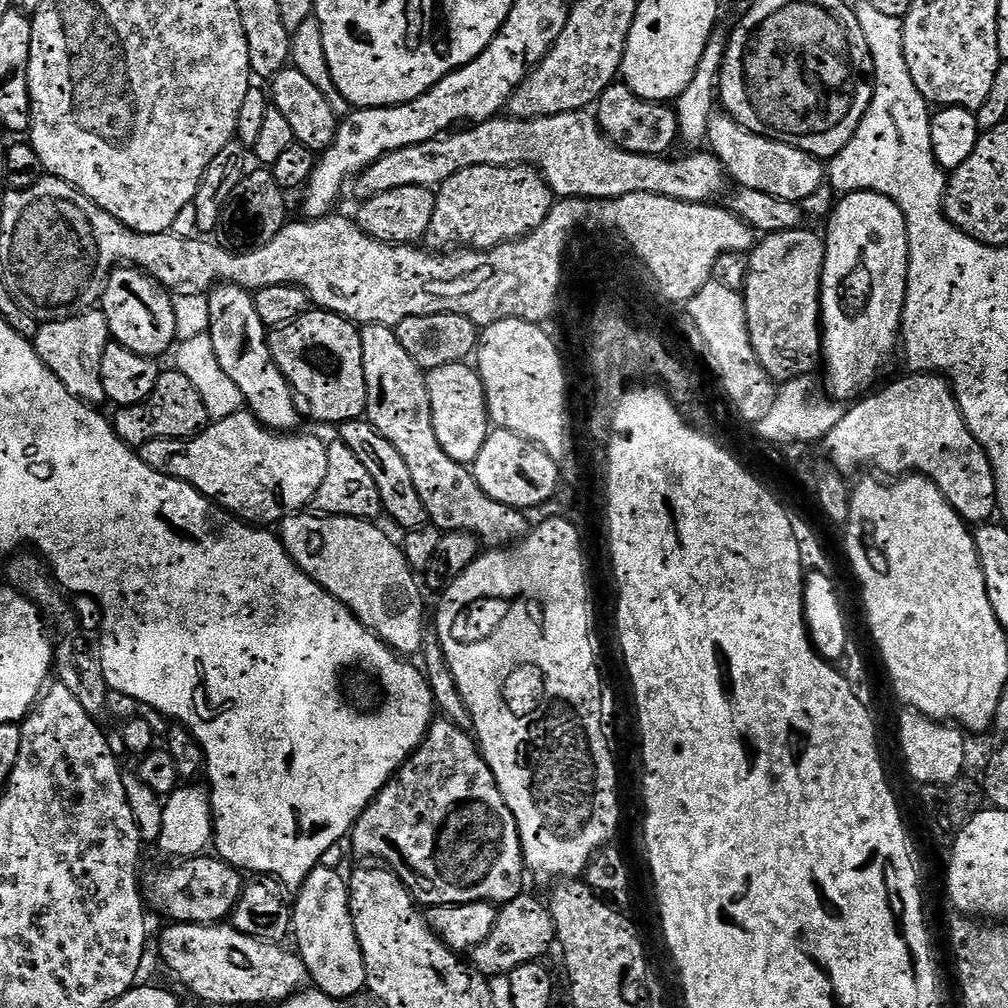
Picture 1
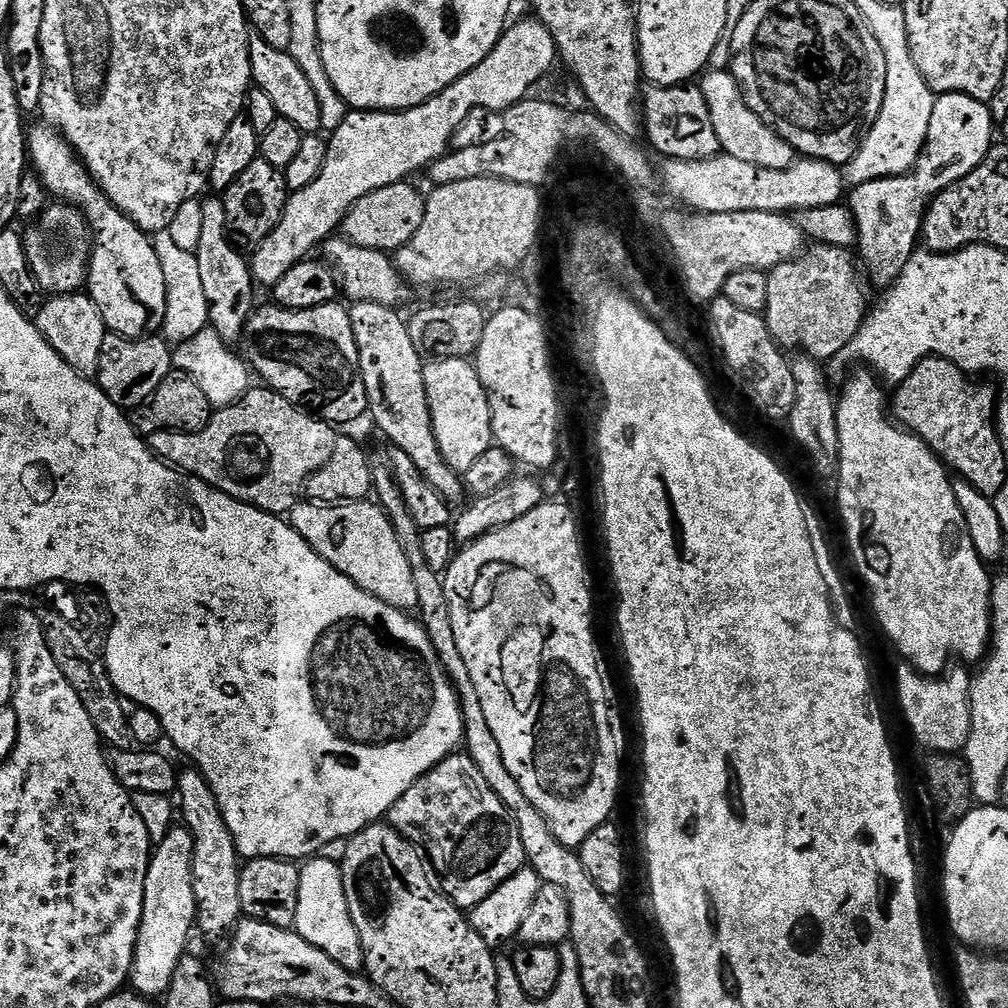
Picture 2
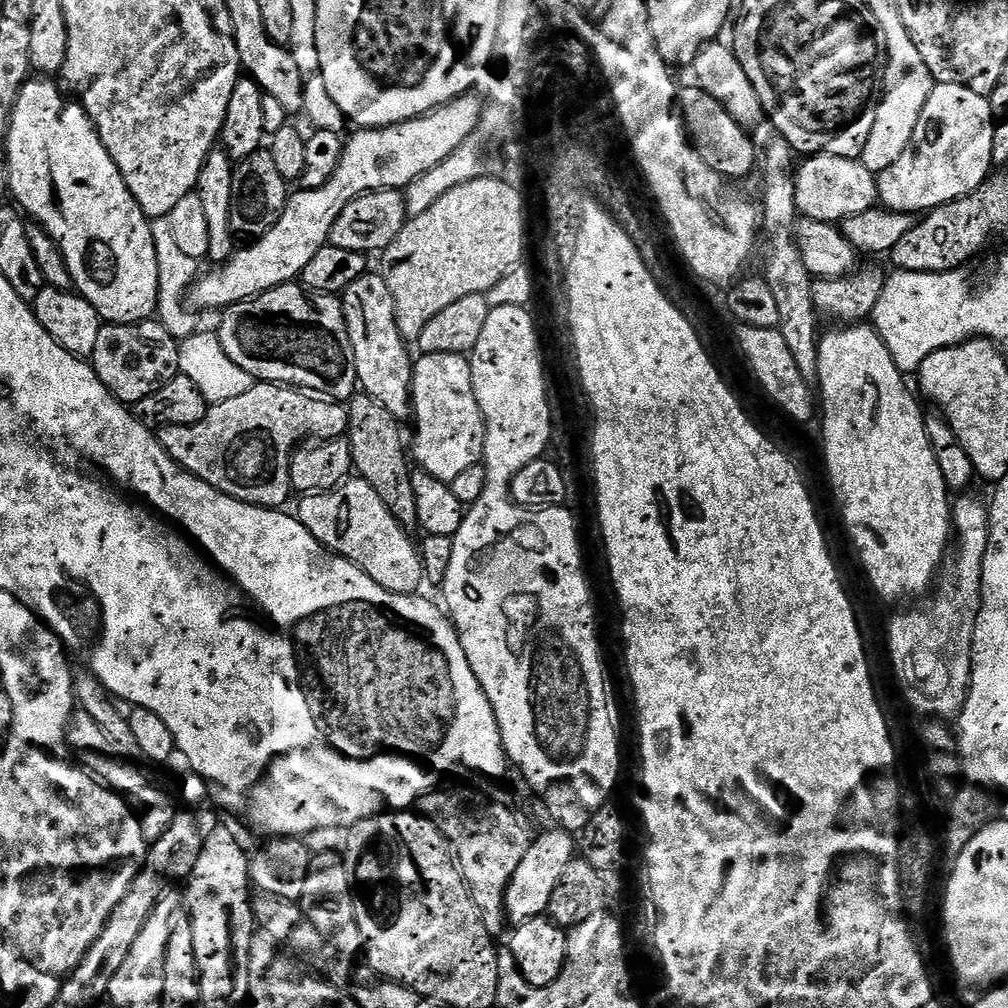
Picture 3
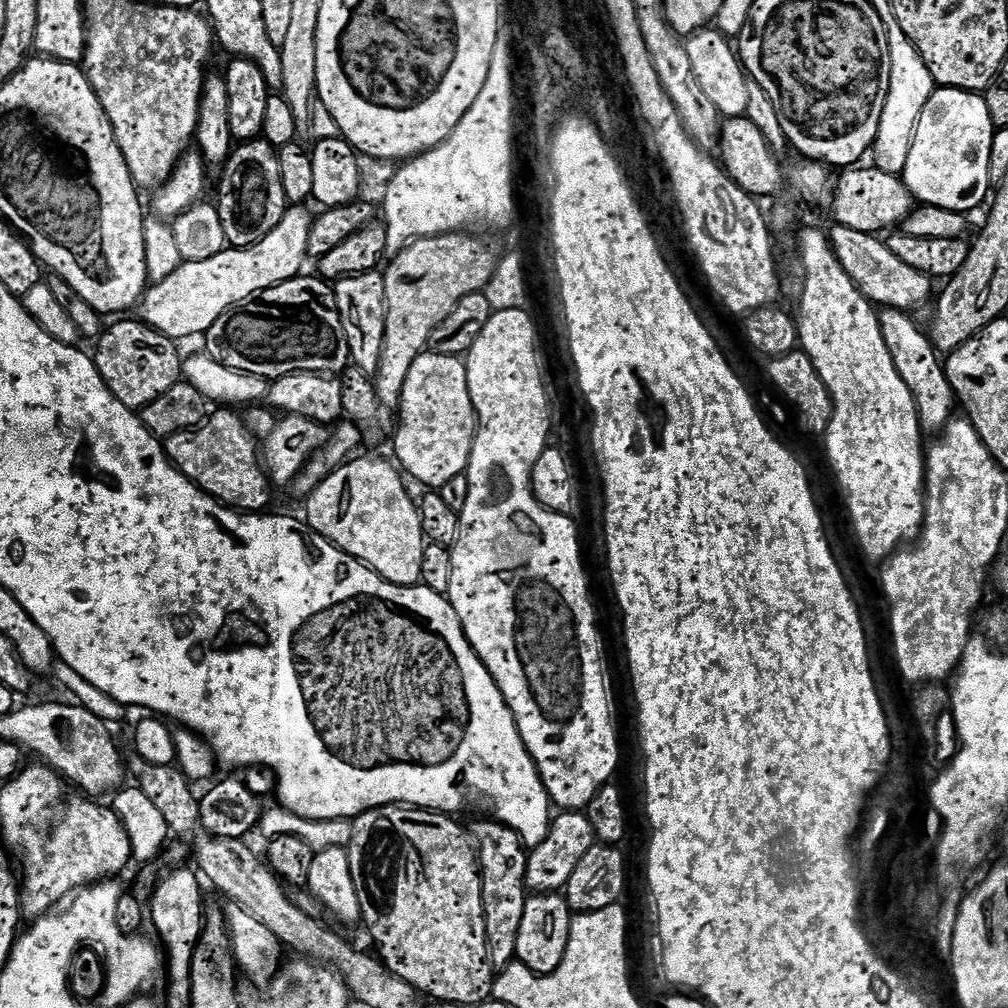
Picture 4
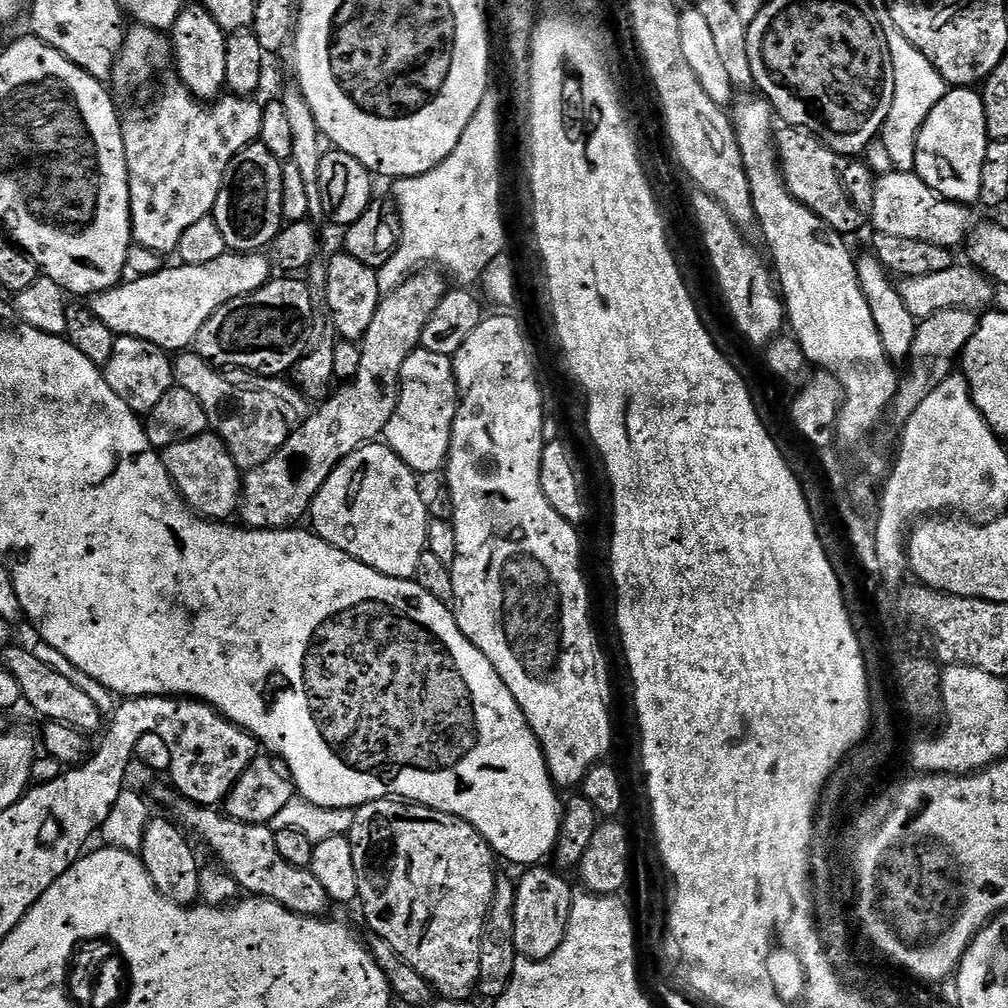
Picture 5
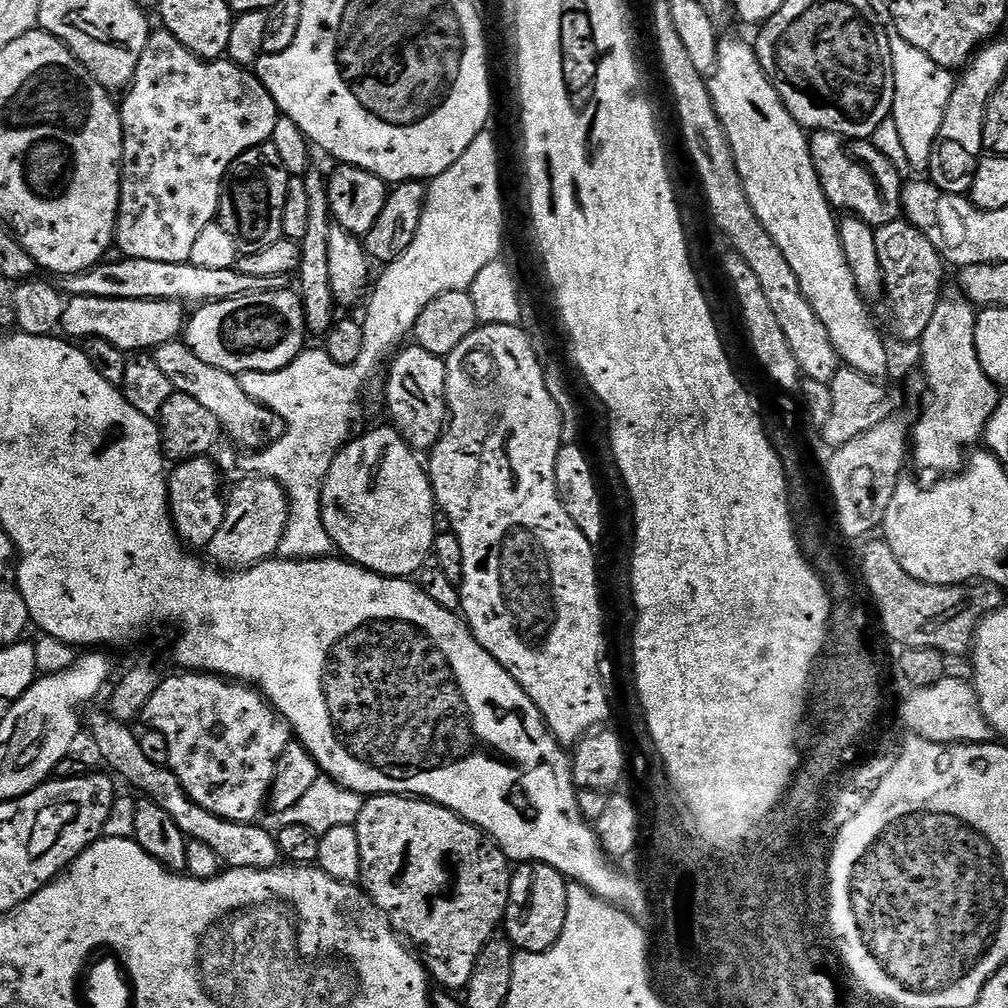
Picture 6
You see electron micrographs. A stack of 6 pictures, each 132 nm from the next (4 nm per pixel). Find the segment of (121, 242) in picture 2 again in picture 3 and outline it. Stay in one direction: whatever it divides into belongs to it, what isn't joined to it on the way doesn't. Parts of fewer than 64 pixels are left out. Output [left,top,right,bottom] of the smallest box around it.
[2,78,159,324]

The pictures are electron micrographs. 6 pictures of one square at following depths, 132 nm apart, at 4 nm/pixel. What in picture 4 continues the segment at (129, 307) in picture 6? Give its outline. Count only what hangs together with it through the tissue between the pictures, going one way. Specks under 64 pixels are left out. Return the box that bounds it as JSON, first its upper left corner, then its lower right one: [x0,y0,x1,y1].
[138,206,313,342]

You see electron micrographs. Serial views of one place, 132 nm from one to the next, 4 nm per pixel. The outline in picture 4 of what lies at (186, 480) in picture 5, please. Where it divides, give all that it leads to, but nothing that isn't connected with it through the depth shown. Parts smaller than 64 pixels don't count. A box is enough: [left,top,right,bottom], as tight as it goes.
[163,410,273,514]

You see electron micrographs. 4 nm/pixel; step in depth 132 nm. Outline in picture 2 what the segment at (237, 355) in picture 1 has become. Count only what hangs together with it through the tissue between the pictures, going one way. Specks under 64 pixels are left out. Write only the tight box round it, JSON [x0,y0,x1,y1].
[195,199,258,346]

